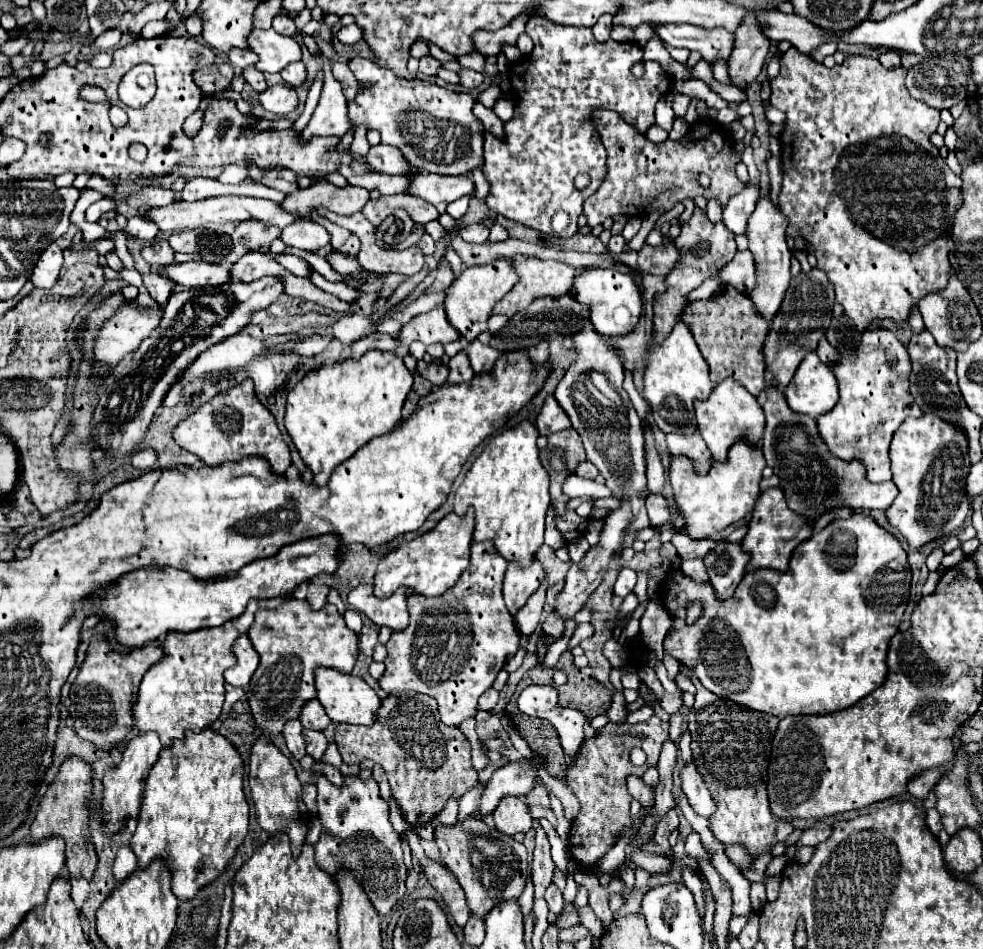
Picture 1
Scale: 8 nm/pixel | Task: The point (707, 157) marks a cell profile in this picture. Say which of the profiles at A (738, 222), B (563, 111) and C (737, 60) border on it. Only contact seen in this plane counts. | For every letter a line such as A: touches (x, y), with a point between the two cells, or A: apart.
A: touches (735, 194)
B: touches (604, 146)
C: apart

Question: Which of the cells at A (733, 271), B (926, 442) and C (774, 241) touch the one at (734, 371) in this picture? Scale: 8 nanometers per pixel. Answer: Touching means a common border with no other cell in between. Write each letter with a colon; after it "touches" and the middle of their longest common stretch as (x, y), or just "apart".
A: touches (735, 287)
B: apart
C: touches (755, 311)

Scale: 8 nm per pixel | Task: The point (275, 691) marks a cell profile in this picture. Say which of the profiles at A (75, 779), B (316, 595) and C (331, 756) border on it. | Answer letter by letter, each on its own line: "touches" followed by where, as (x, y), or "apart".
A: apart
B: touches (312, 608)
C: apart

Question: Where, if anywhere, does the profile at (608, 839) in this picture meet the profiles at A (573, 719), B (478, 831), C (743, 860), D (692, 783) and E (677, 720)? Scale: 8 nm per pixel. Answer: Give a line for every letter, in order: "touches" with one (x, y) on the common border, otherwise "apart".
A: touches (581, 745)
B: apart
C: apart
D: apart
E: touches (668, 729)

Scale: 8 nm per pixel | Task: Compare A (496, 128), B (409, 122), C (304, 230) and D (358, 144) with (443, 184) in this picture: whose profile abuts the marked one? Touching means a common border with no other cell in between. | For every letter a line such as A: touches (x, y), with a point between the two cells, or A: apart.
A: apart
B: touches (441, 174)
C: apart
D: apart

